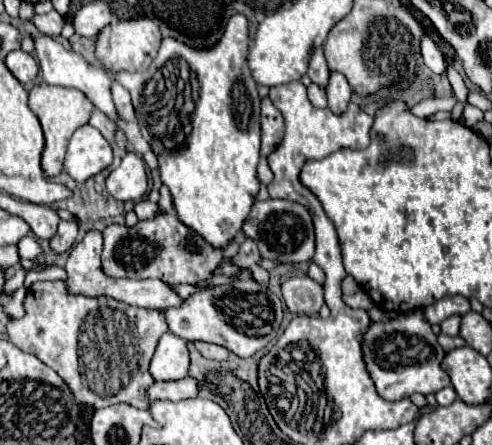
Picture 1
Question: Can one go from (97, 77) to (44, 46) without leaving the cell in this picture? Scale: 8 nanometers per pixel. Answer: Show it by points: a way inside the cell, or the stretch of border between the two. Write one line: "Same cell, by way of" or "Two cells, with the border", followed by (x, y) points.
Same cell, by way of (70, 61)

